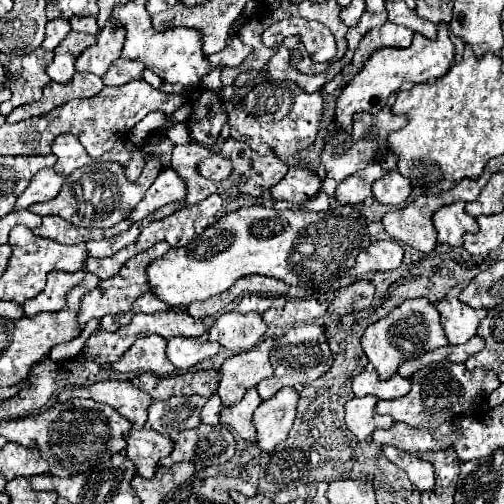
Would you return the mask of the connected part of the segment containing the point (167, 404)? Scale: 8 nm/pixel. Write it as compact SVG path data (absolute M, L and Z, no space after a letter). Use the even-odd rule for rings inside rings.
M183 395L171 397L169 401L155 401L149 407L147 427L169 437L185 429L197 427L201 423L199 415L205 403L207 399L199 395Z

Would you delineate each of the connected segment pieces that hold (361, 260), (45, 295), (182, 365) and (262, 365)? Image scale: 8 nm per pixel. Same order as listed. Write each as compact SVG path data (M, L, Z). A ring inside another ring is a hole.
M373 241L359 255L355 265L347 271L351 277L361 277L369 271L393 271L403 261L403 247L397 241Z
M53 271L47 277L47 287L33 299L23 303L23 313L37 315L41 311L61 311L65 307L65 295L71 287L83 281L83 271L77 273L65 273L65 271Z
M207 335L191 337L191 339L173 337L167 341L167 357L181 371L187 371L187 369L195 367L199 361L213 357L219 349L221 349L221 345L211 343L207 339Z
M265 339L249 351L233 355L225 359L221 365L221 381L219 381L219 397L223 405L235 405L241 401L247 389L255 387L259 381L269 379L273 375L273 367L269 363L269 351L273 347L273 339Z

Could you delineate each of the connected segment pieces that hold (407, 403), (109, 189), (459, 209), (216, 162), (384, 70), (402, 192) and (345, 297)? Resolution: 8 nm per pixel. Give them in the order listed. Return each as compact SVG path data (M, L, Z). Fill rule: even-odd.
M439 361L411 377L411 391L405 397L379 401L375 411L379 415L391 415L393 421L403 421L419 429L437 429L441 423L465 413L467 409L481 405L489 397L489 393L493 393L499 385L501 383L493 371L487 369L467 371L465 363Z
M149 155L149 161L145 161L145 171L141 173L139 181L129 181L125 177L125 171L117 163L101 161L89 167L81 167L81 169L75 169L69 177L65 177L65 183L55 199L45 203L33 203L29 211L37 215L59 215L77 227L107 229L129 217L129 213L147 193L149 185L153 185L153 181L157 179L159 171L161 171L161 161L157 161L157 157L153 155ZM97 189L101 189L101 193L97 193Z
M463 201L437 209L433 215L433 225L437 229L437 241L447 245L461 245L465 233L477 231L477 221L465 213Z
M215 153L205 157L205 161L197 163L197 173L203 173L203 177L213 179L213 181L223 181L233 173L233 165L227 157Z
M447 23L437 25L437 29L439 29L439 35L433 41L417 33L413 37L411 47L407 47L407 49L379 49L377 53L373 53L373 57L369 57L369 61L365 61L361 73L357 73L357 77L353 77L345 85L341 95L337 97L335 123L341 131L351 133L353 115L359 111L379 113L387 105L389 95L399 91L403 85L415 85L415 83L425 83L431 79L439 79L449 71L449 67L453 63L455 47L449 39Z
M391 171L373 183L373 197L383 205L401 205L411 195L411 189L409 179L405 179L399 171Z
M367 279L355 281L333 293L333 299L329 301L329 313L347 315L347 313L361 311L371 305L373 295L375 295L373 283L369 283Z

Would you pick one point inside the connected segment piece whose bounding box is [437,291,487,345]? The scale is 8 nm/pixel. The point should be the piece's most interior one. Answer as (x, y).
(460, 321)

